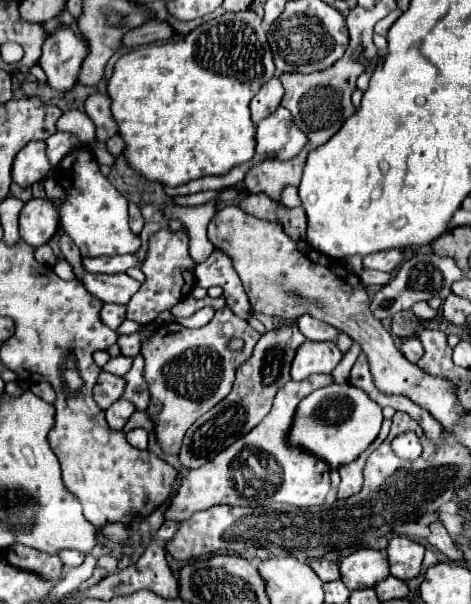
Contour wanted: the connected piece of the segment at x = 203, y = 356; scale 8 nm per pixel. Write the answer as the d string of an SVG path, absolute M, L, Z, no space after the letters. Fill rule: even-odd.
M224 307L218 309L212 321L200 329L164 323L156 329L154 337L142 343L140 353L146 359L144 377L152 393L148 415L154 421L158 443L166 453L178 453L188 427L228 395L234 383L236 367L250 357L258 339L260 333L256 329L242 319L236 319L236 315ZM232 339L242 339L244 347L240 351L230 349Z

